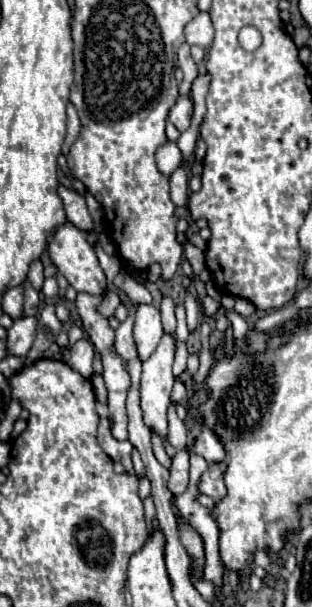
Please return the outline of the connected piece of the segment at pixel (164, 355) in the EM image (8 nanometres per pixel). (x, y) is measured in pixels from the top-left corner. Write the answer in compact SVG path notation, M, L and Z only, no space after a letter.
M170 333L162 335L160 345L144 361L142 369L142 411L144 411L144 423L158 431L162 437L166 437L168 431L168 421L166 421L166 409L170 405L170 393L174 385L174 375L172 375L172 361L174 361L174 351L176 343Z

